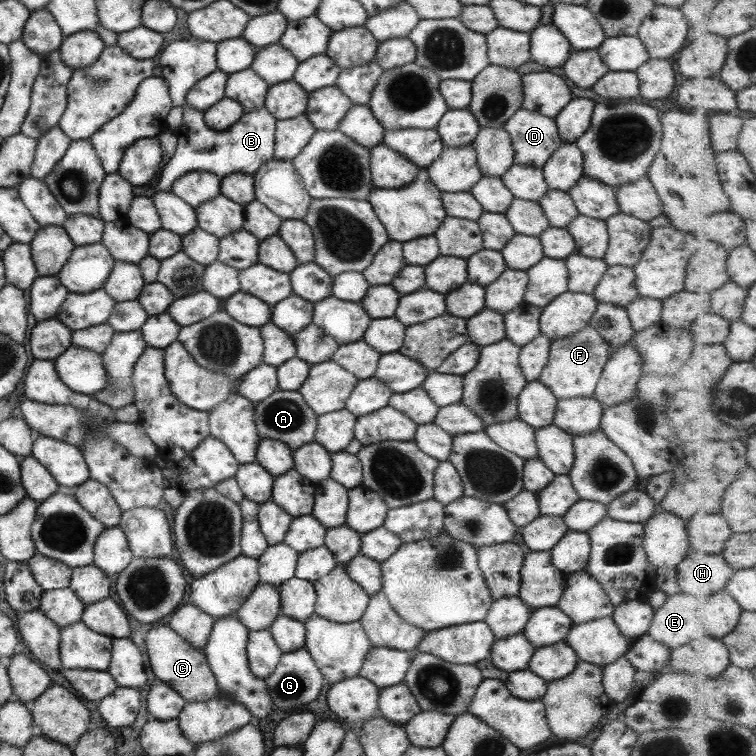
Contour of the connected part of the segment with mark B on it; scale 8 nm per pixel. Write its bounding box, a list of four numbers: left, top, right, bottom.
[155,103,276,192]

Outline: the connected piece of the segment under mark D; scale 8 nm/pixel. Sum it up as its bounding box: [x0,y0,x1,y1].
[503,109,563,168]

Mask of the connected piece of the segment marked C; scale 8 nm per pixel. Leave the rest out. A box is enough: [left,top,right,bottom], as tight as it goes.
[145,624,221,703]

